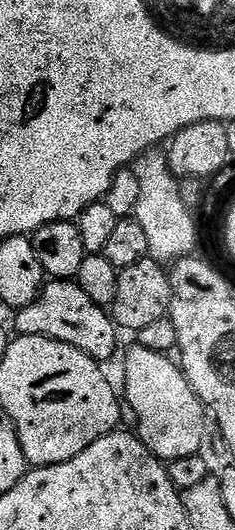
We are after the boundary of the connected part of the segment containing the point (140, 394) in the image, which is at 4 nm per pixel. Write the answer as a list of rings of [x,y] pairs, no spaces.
[[[132,346],[123,366],[123,386],[127,389],[125,401],[135,413],[134,425],[139,439],[164,464],[200,453],[207,438],[209,411],[193,392],[180,363],[168,355],[149,352],[144,346]]]

